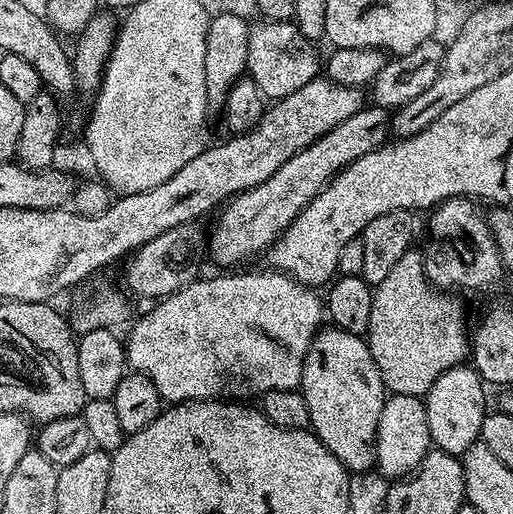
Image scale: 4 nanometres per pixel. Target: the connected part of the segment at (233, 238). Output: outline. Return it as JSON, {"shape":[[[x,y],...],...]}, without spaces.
{"shape":[[[371,103],[366,107],[357,111],[357,115],[349,115],[349,119],[345,119],[345,123],[337,123],[337,127],[333,127],[333,131],[329,131],[325,135],[321,135],[321,139],[317,139],[309,147],[305,147],[297,155],[293,155],[293,159],[289,159],[289,163],[285,163],[285,167],[277,167],[277,171],[273,171],[273,175],[269,175],[269,179],[265,183],[261,183],[252,189],[246,189],[243,193],[236,193],[230,201],[226,202],[218,210],[219,218],[215,221],[215,226],[209,229],[209,236],[205,241],[206,252],[211,252],[211,257],[219,265],[231,265],[227,267],[239,267],[242,261],[251,261],[255,256],[266,254],[271,248],[271,244],[278,238],[282,237],[293,223],[293,219],[297,219],[297,215],[301,215],[301,211],[308,203],[317,196],[335,174],[340,173],[349,163],[353,163],[357,159],[361,159],[361,155],[369,155],[369,151],[380,149],[382,145],[388,144],[391,132],[391,116],[392,110],[382,109],[380,105]]]}

